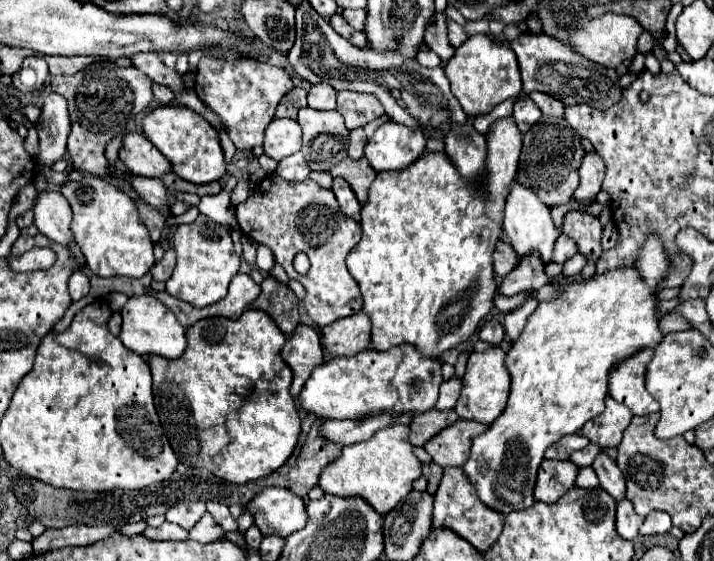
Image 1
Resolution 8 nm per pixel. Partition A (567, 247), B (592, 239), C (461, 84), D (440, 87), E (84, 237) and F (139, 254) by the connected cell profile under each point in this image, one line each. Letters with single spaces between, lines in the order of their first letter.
A
B
C
D
E F

